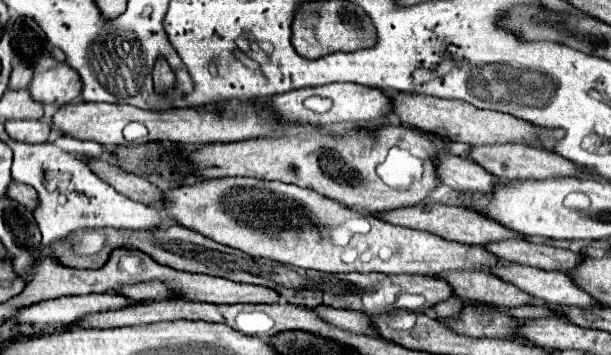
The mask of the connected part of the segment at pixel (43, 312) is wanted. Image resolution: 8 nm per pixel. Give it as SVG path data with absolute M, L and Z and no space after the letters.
M91 293L91 295L67 295L59 299L49 299L25 307L17 315L17 323L33 323L39 331L55 331L61 329L83 315L91 315L95 311L113 311L129 307L131 303L117 293Z

